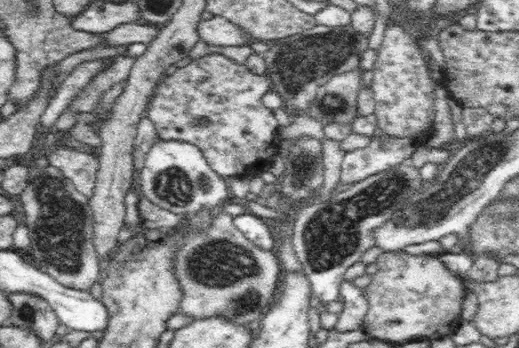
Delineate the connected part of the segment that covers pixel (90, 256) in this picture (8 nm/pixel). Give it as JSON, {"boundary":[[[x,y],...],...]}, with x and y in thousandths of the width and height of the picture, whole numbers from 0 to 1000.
{"boundary":[[[77,457],[54,480],[54,532],[35,569],[42,578],[42,603],[50,621],[48,647],[56,661],[52,739],[116,816],[131,828],[171,833],[177,816],[193,805],[198,759],[191,753],[177,695],[177,601],[170,569],[146,546],[139,520],[127,511],[112,480]]]}

